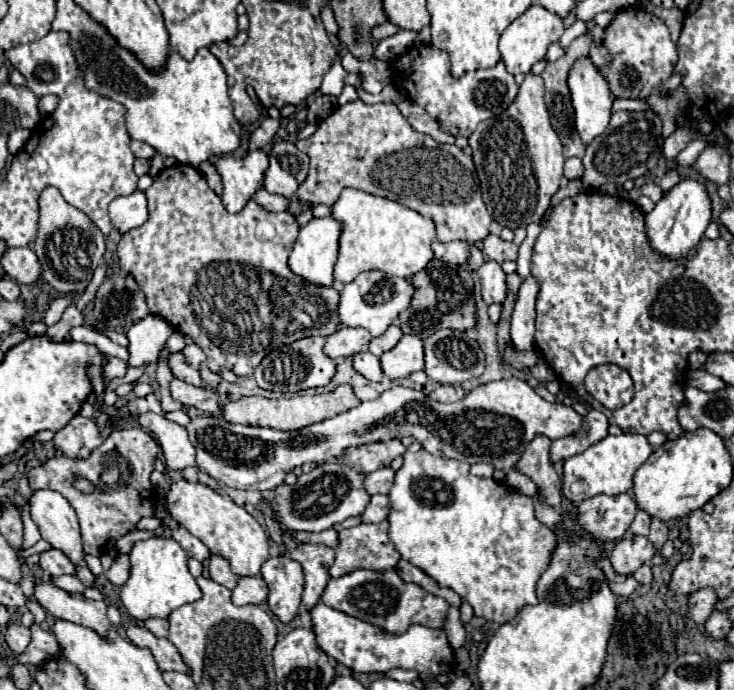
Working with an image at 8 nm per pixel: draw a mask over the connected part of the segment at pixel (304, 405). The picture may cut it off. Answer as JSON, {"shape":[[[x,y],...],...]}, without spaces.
{"shape":[[[344,384],[344,386],[338,386],[334,392],[314,394],[314,396],[296,396],[296,398],[280,398],[280,400],[268,400],[268,398],[258,398],[258,396],[240,398],[224,406],[224,418],[232,424],[266,426],[266,428],[276,428],[276,430],[300,430],[304,426],[310,426],[326,418],[332,418],[336,414],[342,414],[358,404],[360,400],[356,398],[352,386]]]}

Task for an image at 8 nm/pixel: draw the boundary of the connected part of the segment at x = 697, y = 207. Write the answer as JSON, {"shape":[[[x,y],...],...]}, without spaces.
{"shape":[[[686,176],[682,178],[674,188],[670,188],[668,192],[664,192],[662,200],[656,204],[656,208],[646,214],[646,226],[648,226],[648,238],[652,242],[652,246],[670,256],[670,258],[682,258],[686,256],[704,236],[710,220],[712,220],[712,202],[706,190],[706,184]]]}

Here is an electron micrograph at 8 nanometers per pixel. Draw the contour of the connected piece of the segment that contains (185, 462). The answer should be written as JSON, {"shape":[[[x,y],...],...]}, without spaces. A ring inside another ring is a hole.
{"shape":[[[152,412],[140,414],[136,416],[136,420],[140,426],[148,428],[154,434],[170,470],[184,470],[186,466],[196,466],[196,450],[190,444],[184,426],[168,422],[166,418]]]}

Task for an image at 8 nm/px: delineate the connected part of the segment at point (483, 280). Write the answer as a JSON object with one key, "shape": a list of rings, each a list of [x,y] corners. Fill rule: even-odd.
{"shape":[[[484,262],[478,268],[478,278],[480,278],[480,284],[482,284],[482,298],[484,298],[486,304],[504,302],[508,290],[506,290],[506,274],[502,272],[500,264]]]}

